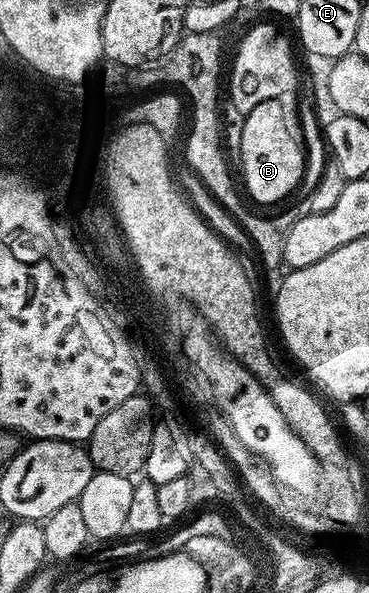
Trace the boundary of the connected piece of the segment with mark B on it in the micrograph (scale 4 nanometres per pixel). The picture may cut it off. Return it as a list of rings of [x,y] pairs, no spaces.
[[[282,93],[278,97],[274,97],[270,101],[262,101],[262,105],[258,105],[254,108],[254,110],[247,112],[243,116],[244,124],[240,127],[240,167],[244,170],[244,183],[242,179],[242,187],[246,192],[248,190],[247,198],[251,200],[253,199],[256,203],[276,203],[279,199],[284,199],[287,197],[291,191],[295,192],[301,183],[301,179],[304,178],[305,175],[305,162],[306,162],[306,154],[305,154],[305,144],[304,144],[304,135],[303,129],[300,125],[300,115],[299,109],[297,107],[297,96],[291,95],[290,93]]]

